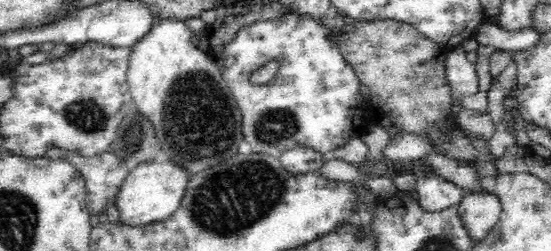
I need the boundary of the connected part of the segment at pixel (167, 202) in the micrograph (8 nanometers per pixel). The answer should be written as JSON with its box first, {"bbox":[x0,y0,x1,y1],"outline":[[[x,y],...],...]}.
{"bbox":[116,159,190,224],"outline":[[[163,159],[146,161],[130,170],[116,204],[121,215],[120,223],[138,224],[141,222],[161,221],[181,208],[190,181],[189,169],[178,161]]]}

